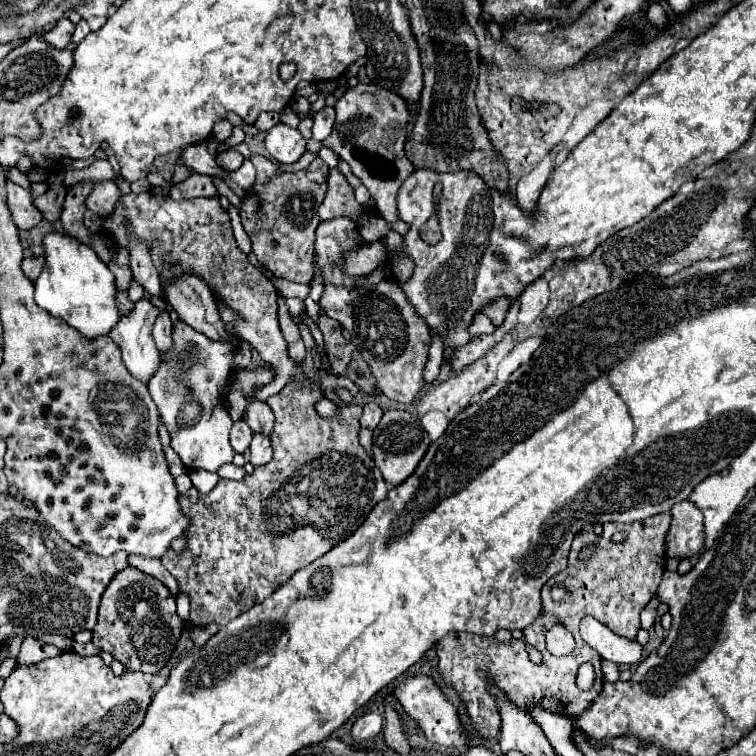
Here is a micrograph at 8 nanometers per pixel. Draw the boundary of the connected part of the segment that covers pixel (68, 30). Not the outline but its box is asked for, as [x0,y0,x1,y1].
[43,17,75,49]

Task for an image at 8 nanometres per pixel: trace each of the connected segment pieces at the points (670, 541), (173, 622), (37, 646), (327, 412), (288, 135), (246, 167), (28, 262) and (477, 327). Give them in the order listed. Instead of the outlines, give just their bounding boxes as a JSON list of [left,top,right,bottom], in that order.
[[667,501,703,557],[91,567,185,675],[17,637,61,665],[315,397,338,418],[265,123,307,163],[229,161,255,189],[21,257,45,281],[471,315,495,337]]

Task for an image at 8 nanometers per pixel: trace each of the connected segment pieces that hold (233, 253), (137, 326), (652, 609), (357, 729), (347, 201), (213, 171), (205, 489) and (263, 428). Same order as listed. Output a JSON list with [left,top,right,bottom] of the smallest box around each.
[[101,193,311,401],[109,299,161,383],[641,597,659,629],[353,713,381,747],[319,169,365,225],[177,143,227,177],[189,469,219,495],[245,399,275,437]]

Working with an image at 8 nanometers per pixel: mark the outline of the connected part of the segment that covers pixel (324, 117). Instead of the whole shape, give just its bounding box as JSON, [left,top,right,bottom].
[312,106,335,141]

